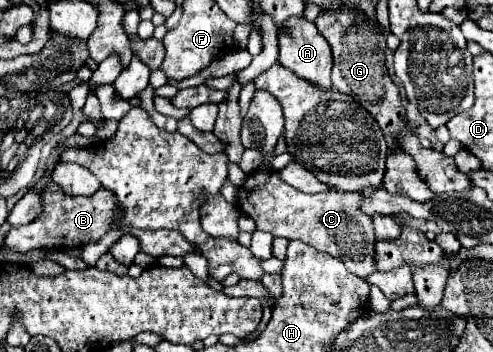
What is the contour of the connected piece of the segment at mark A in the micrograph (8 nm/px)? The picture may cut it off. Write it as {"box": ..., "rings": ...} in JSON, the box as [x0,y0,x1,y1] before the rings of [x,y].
{"box":[278,21,332,91],"rings":[[[294,21],[294,37],[280,33],[280,57],[278,63],[300,79],[306,79],[320,91],[330,91],[330,71],[332,71],[332,49],[328,41],[320,35],[312,21]]]}

